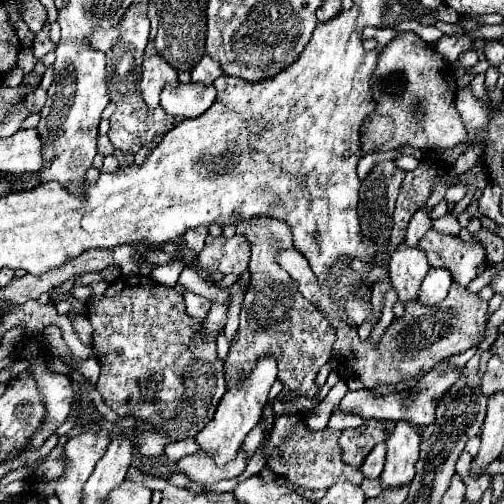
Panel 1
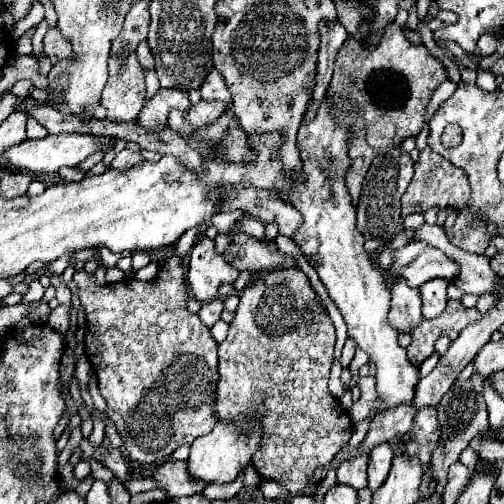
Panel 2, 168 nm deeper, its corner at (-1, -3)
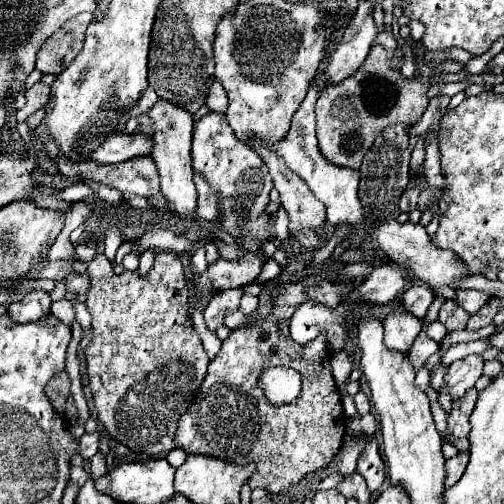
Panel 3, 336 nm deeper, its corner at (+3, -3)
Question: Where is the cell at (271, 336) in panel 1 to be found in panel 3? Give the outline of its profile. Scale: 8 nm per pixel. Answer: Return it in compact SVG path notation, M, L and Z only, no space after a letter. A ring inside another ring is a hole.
M311 275L311 279L307 277L301 281L271 285L271 293L271 313L263 317L253 311L249 319L255 323L233 329L223 341L221 351L209 363L209 371L201 383L197 399L179 421L175 443L187 453L203 453L239 465L255 463L257 471L251 475L251 489L261 487L267 493L281 493L301 481L307 473L325 467L337 455L343 445L347 417L331 375L331 351L325 335L299 345L281 333L279 321L289 319L295 307L307 299L315 299L317 303L333 309L349 293L349 287ZM275 365L297 369L305 387L293 403L283 407L271 407L265 393L261 393L261 387L257 385L261 371Z

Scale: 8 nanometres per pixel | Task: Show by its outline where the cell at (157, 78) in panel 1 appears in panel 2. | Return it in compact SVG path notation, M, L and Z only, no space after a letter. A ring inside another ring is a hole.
M159 91L153 99L145 101L141 115L139 115L139 123L151 131L151 133L161 133L167 129L167 117L171 109L179 109L179 111L189 111L191 101L189 95L185 91Z

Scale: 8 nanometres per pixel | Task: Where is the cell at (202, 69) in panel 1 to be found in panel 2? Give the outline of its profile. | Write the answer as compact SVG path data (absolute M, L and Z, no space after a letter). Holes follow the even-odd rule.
M215 69L209 73L209 79L205 79L205 83L201 85L199 91L201 91L205 101L225 101L225 103L231 103L229 89L225 87L225 81L221 79L221 73L215 71Z

